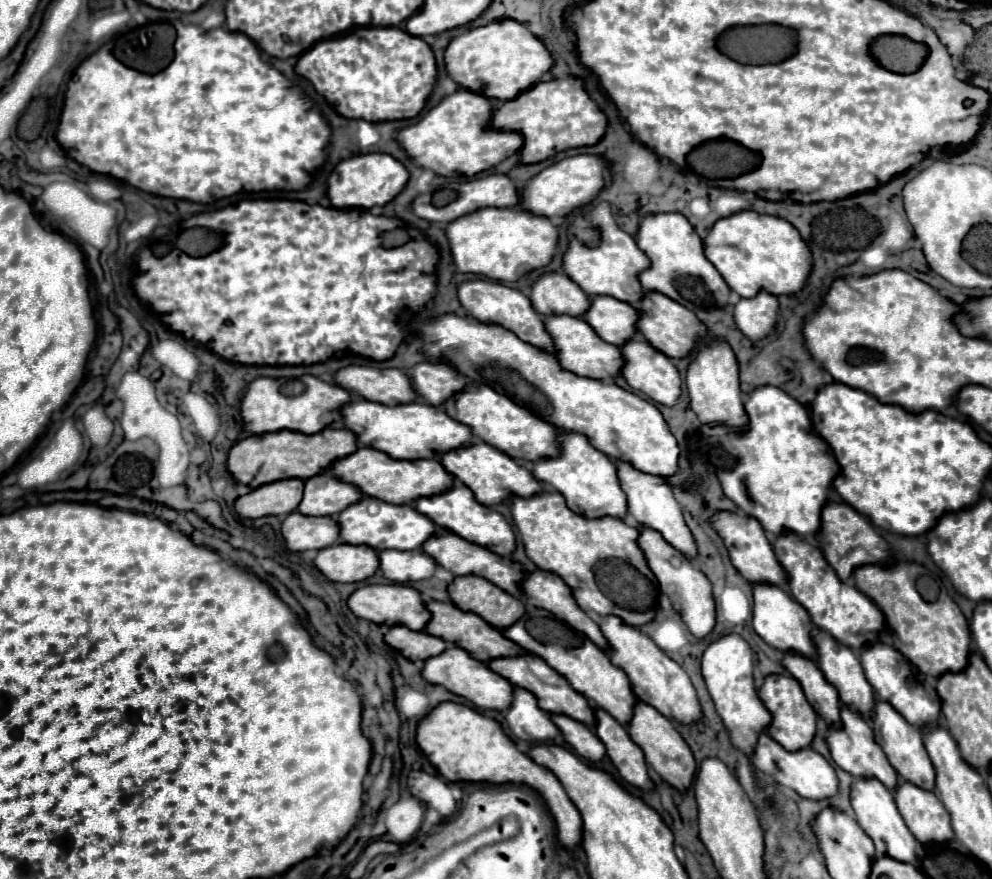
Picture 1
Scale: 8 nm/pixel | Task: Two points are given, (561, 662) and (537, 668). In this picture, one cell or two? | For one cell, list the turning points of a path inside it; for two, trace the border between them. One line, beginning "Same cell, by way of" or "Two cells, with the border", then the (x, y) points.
Two cells, with the border (526, 652), (543, 659), (549, 667), (552, 667), (559, 675), (562, 675), (575, 691), (581, 693), (595, 707)

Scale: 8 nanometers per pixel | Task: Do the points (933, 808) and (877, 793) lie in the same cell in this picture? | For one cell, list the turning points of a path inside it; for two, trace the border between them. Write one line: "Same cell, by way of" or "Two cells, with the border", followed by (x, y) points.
Two cells, with the border (892, 792), (897, 809), (905, 820), (905, 825), (913, 833), (920, 845)

